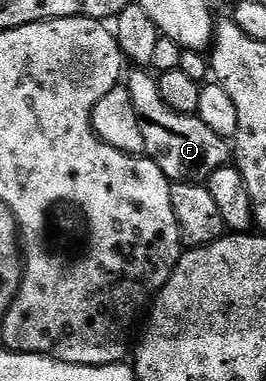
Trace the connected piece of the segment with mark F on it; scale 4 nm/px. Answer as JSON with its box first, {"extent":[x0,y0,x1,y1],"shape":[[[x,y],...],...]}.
{"extent":[125,71,233,185],"shape":[[[135,71],[129,77],[126,78],[125,87],[133,99],[133,111],[137,111],[137,119],[141,123],[146,156],[155,162],[155,168],[160,169],[168,181],[177,185],[198,185],[232,160],[233,149],[228,138],[217,135],[217,131],[209,131],[197,115],[177,113],[168,107],[159,98],[159,84],[150,72]]]}

